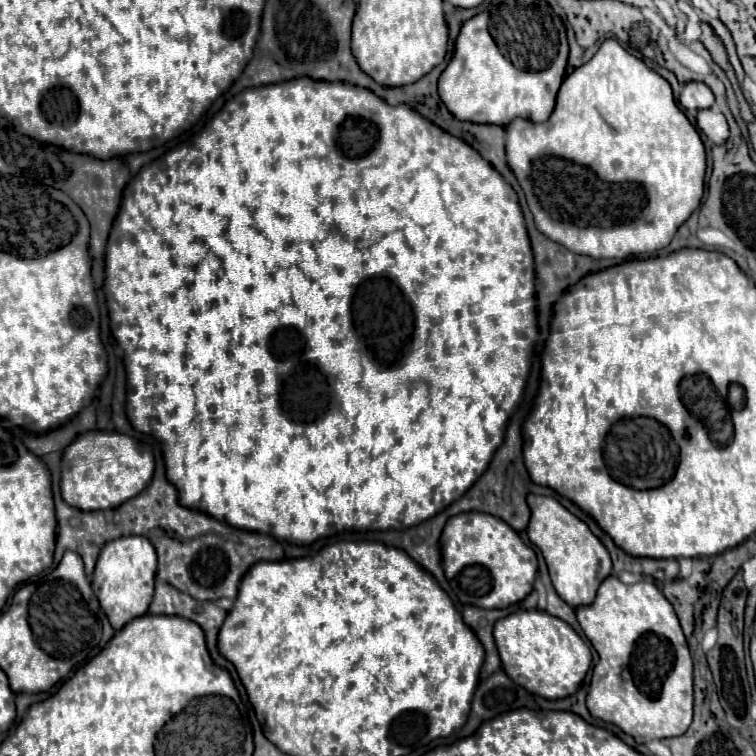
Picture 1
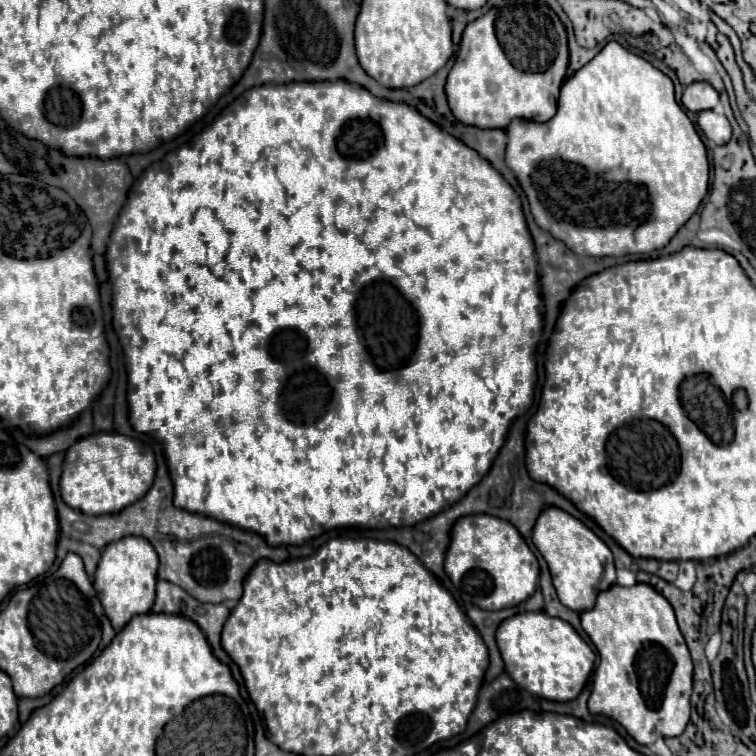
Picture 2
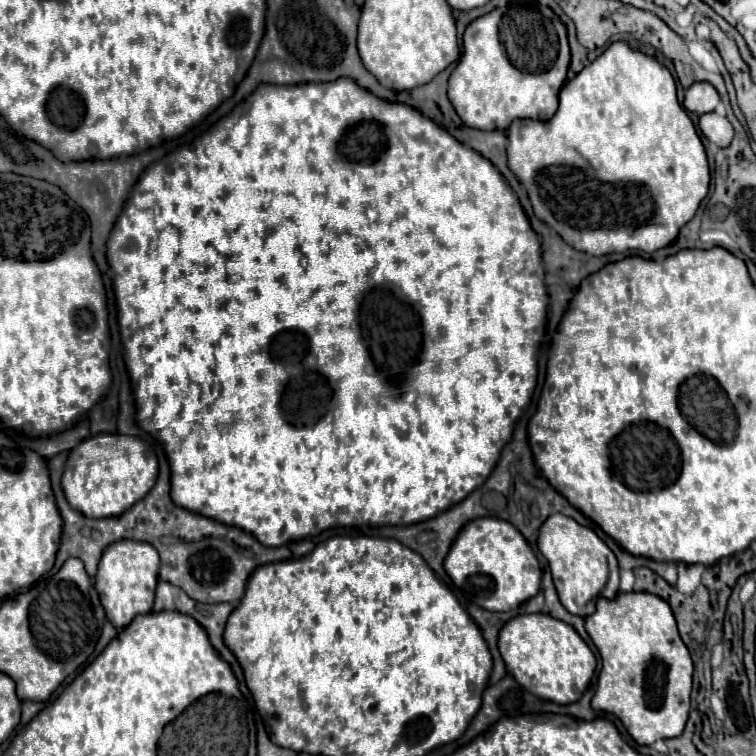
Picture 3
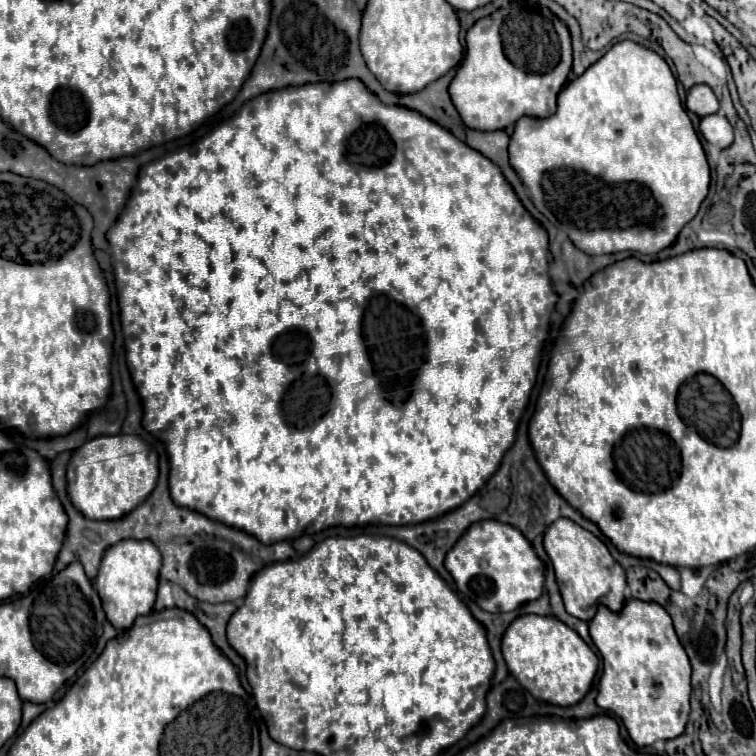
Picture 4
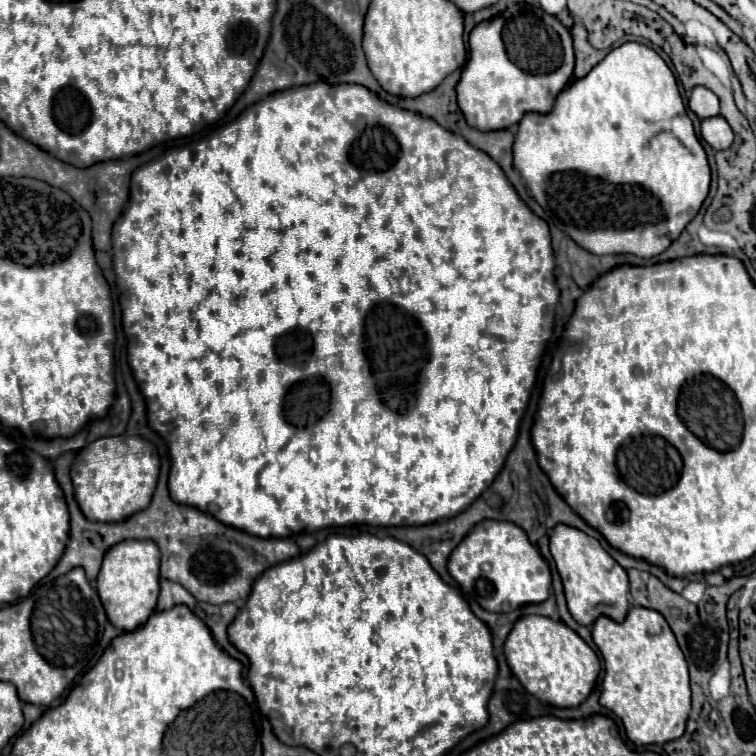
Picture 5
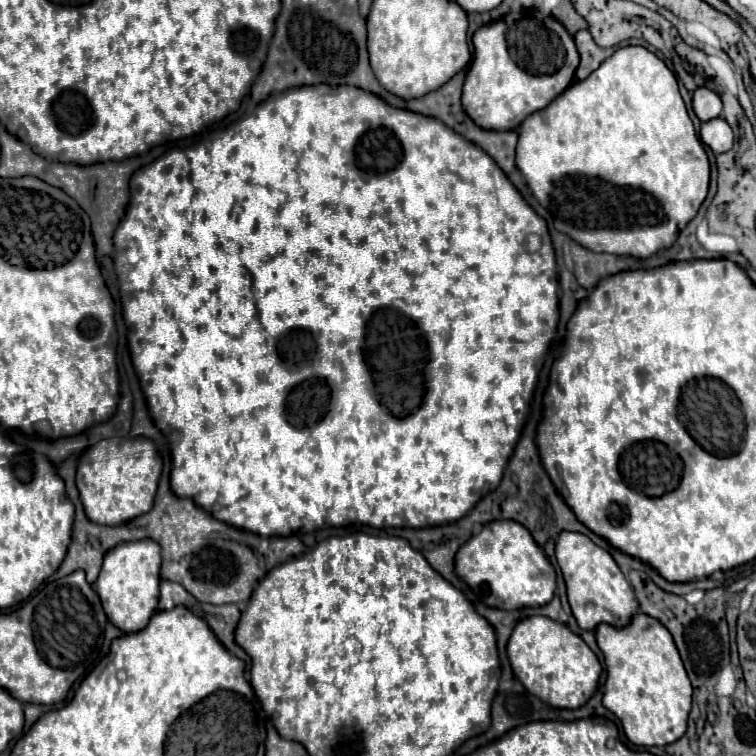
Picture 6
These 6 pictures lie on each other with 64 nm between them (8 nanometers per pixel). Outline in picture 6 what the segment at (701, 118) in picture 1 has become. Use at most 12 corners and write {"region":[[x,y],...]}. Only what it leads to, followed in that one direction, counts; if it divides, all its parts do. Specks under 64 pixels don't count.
{"region":[[724,118],[702,124],[700,140],[714,154],[732,148],[734,134]]}

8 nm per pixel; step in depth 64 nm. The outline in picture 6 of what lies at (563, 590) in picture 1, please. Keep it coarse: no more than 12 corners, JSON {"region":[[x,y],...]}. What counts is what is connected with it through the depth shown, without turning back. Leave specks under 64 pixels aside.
{"region":[[562,532],[556,560],[582,630],[640,612],[614,558]]}

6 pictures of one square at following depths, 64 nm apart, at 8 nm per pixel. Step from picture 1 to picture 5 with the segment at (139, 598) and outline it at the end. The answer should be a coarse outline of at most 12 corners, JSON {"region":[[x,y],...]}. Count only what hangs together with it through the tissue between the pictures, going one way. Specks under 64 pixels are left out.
{"region":[[124,540],[96,590],[108,620],[132,632],[158,600],[160,550]]}

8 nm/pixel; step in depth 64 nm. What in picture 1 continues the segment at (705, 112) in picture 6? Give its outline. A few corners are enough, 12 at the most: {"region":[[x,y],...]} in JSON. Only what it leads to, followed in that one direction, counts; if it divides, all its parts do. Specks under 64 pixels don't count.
{"region":[[688,82],[680,94],[686,110],[712,108],[716,98],[704,82]]}

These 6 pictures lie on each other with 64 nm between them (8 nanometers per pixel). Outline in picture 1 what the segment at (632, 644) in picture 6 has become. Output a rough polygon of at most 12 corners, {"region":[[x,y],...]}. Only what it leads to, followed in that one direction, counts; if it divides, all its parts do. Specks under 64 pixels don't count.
{"region":[[608,576],[582,632],[590,714],[638,744],[692,722],[692,658],[650,580]]}

